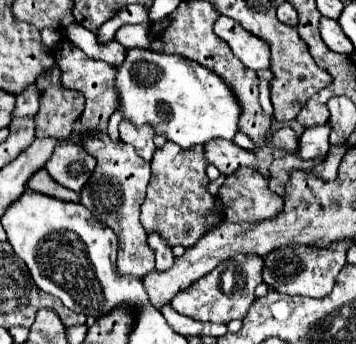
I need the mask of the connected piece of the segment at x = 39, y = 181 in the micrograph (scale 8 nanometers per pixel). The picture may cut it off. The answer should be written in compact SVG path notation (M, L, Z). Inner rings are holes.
M40 169L36 171L28 183L26 183L26 189L30 191L36 191L36 193L42 193L42 195L48 195L48 197L56 197L56 199L62 199L62 201L80 201L80 195L54 183L54 179L50 177L50 173L46 169Z

